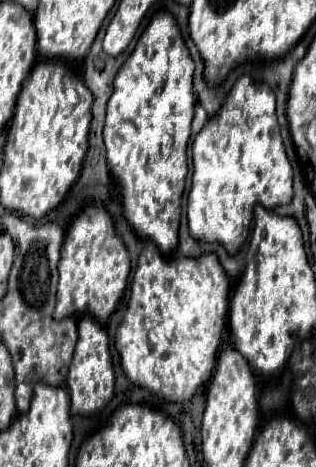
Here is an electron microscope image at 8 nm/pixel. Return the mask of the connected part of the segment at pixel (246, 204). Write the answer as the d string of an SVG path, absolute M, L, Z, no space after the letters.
M237 79L219 115L193 141L189 231L199 243L219 243L231 255L247 239L255 205L271 209L293 199L293 171L275 115L275 93L251 79Z

